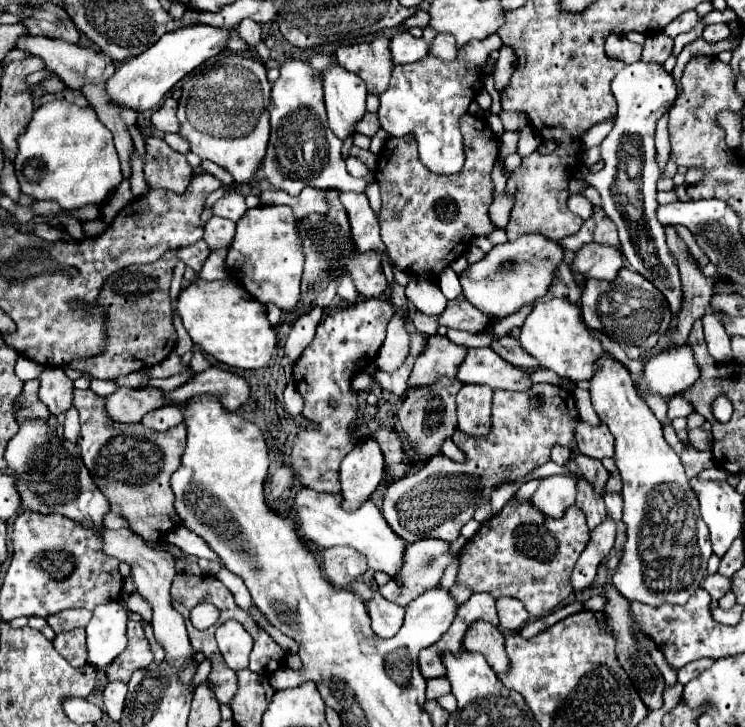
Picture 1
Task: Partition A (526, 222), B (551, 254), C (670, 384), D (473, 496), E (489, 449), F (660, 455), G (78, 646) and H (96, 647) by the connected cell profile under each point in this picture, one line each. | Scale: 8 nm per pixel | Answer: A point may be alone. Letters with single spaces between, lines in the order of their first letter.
A
B
C
D E
F
G
H

